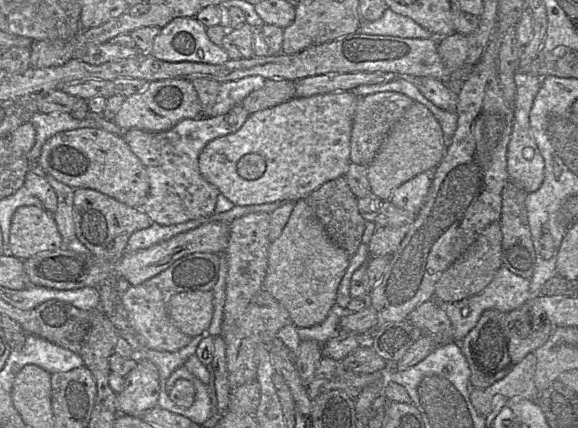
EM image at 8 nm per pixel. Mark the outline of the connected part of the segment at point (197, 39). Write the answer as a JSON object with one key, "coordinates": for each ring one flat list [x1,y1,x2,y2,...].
{"coordinates":[[179,17,155,37,151,55,167,62,221,65,230,60,226,51,208,37,207,28,195,17]]}

